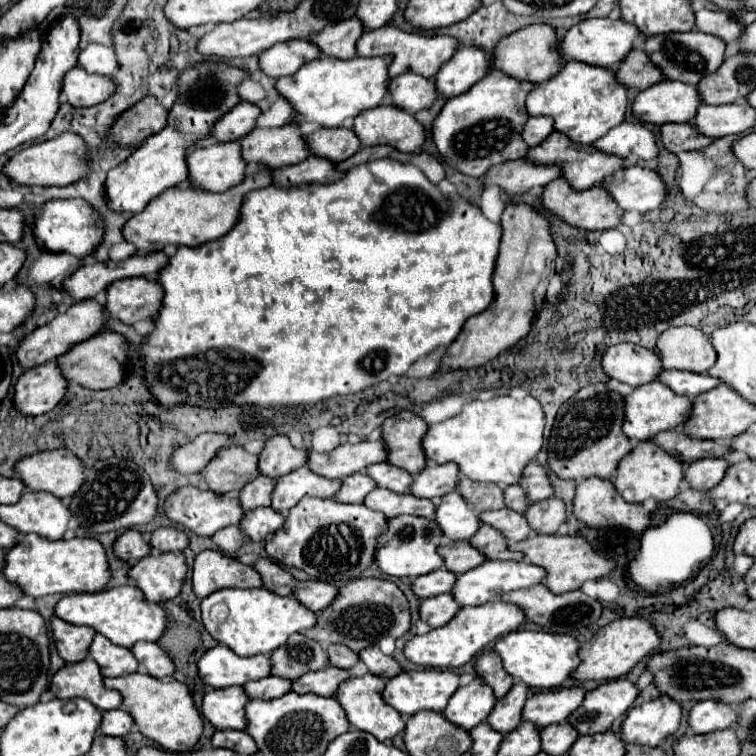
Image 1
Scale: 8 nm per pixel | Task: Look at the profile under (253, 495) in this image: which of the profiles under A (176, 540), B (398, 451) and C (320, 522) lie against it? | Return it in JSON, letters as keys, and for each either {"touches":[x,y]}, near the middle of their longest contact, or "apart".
{"A":"apart","B":"apart","C":"apart"}

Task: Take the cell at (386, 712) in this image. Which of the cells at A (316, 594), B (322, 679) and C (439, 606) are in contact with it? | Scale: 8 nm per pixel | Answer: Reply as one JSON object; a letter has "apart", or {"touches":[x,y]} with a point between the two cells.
{"A":"apart","B":{"touches":[340,684]},"C":"apart"}

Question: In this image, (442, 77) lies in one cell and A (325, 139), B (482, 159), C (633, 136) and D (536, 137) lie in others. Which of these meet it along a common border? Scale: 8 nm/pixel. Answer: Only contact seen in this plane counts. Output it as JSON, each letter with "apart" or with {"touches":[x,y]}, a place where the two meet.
{"A":"apart","B":{"touches":[468,88]},"C":"apart","D":"apart"}

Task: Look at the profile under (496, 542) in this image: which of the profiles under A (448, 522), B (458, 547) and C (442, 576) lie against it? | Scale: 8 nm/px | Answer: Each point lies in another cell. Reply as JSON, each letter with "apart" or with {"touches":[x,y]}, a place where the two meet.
{"A":{"touches":[476,532]},"B":{"touches":[477,549]},"C":"apart"}

